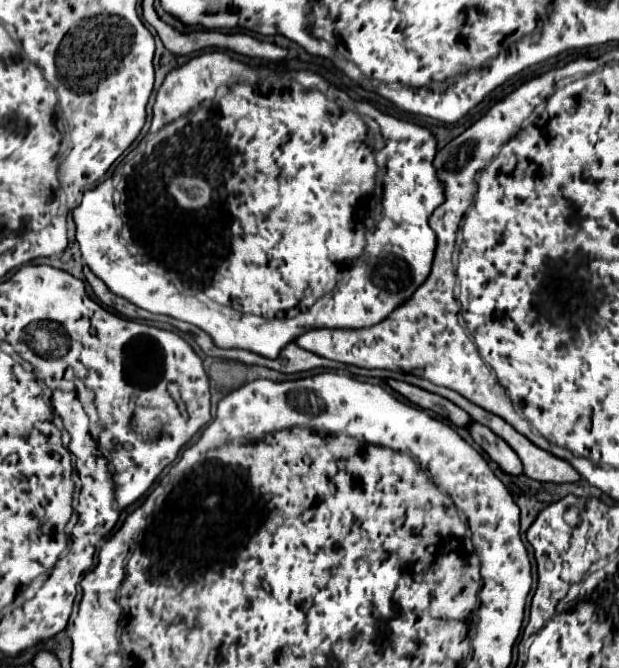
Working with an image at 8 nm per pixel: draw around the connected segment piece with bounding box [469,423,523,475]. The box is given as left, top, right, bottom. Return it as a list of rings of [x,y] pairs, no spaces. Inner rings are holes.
[[[473,423],[469,427],[471,437],[475,439],[475,443],[505,471],[511,475],[523,475],[523,465],[517,457],[517,453],[495,433],[491,433],[491,429],[487,429],[485,425]]]

